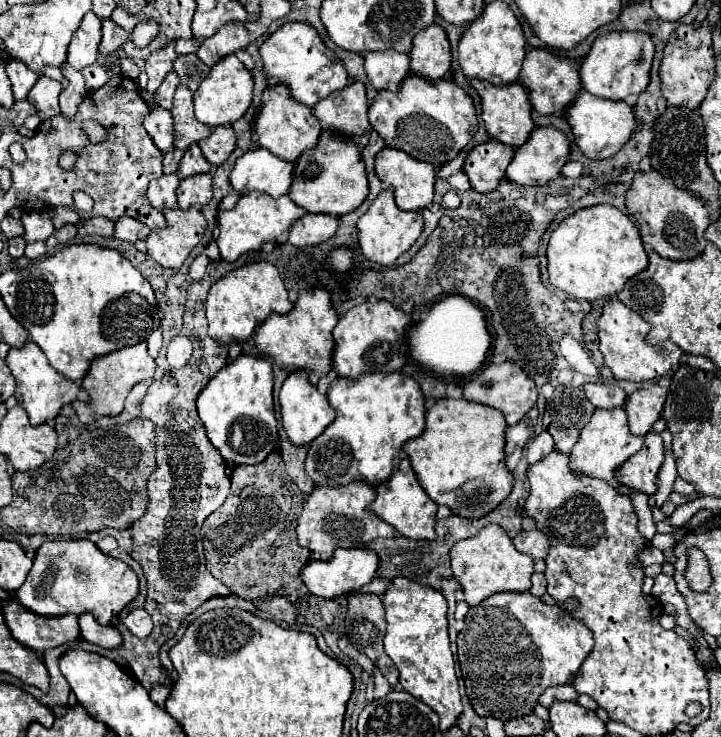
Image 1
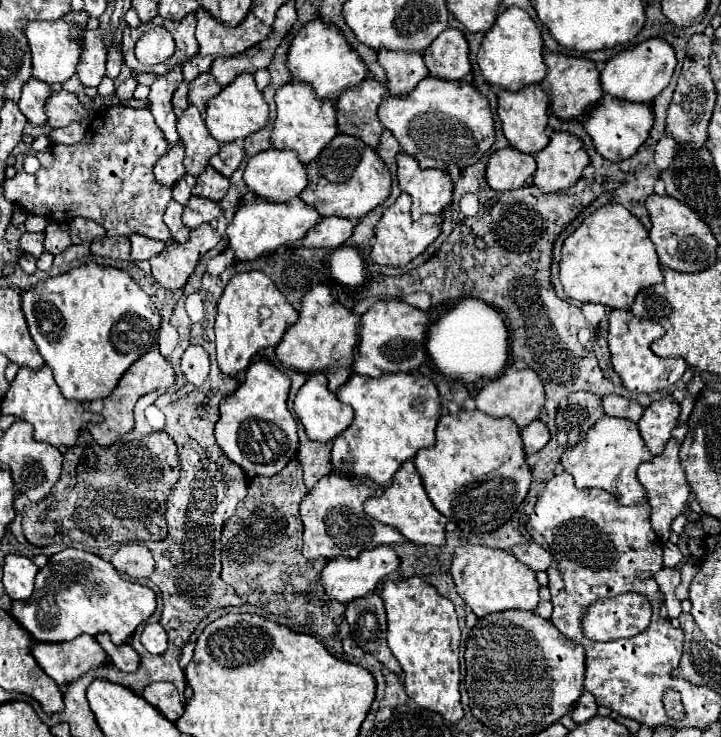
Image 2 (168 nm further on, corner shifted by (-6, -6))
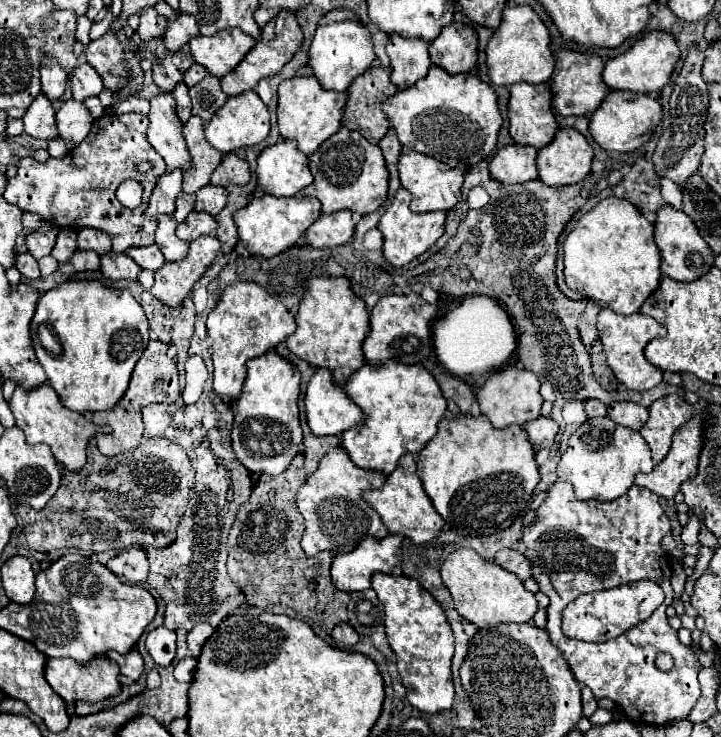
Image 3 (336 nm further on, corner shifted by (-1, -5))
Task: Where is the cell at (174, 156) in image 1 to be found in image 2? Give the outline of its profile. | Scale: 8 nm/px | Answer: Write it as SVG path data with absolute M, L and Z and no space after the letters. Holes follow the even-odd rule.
M183 176L175 188L173 188L173 200L177 200L181 206L187 206L189 198L191 198L191 190L195 186L195 178L193 176Z

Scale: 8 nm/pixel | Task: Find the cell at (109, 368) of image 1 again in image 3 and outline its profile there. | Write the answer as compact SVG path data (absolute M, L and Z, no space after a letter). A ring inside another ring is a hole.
M150 341L150 345L146 347L146 351L142 353L142 357L138 359L132 377L130 377L130 385L124 393L124 397L118 401L118 405L110 411L96 411L92 413L92 421L98 425L110 425L112 433L98 433L96 435L96 445L100 449L102 455L118 455L122 451L134 449L140 443L144 425L142 425L142 415L140 409L148 403L174 403L180 397L180 387L178 387L178 369L174 359L170 359L166 355L168 345L162 341Z

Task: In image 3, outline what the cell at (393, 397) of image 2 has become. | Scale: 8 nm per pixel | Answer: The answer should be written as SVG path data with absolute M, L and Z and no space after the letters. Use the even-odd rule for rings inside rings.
M364 363L344 383L348 399L352 399L364 413L364 419L342 433L342 449L366 471L392 473L404 453L420 453L424 445L436 435L438 421L444 417L446 399L434 377L422 365L404 363Z

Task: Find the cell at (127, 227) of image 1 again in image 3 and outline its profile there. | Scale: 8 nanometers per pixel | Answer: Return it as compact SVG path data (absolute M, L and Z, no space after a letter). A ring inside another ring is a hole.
M156 245L130 247L126 253L128 253L140 267L150 269L150 271L156 271L156 269L162 267L162 263L164 263L164 255L162 255L162 251L158 251Z

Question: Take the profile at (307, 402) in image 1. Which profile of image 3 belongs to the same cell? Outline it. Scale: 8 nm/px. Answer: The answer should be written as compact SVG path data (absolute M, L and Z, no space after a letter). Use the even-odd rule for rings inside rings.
M316 369L306 395L306 421L314 435L340 435L354 423L362 421L362 411L344 393L342 387L332 383L332 375L326 369Z

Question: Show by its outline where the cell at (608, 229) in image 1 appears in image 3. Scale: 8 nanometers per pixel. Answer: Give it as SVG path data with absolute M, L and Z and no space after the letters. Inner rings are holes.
M616 197L602 199L594 209L590 209L578 219L576 227L566 235L562 249L564 249L566 285L574 293L580 293L582 297L598 303L600 307L610 307L624 315L636 313L638 307L644 303L646 295L650 295L660 283L660 255L654 243L652 223L646 221L630 201Z

